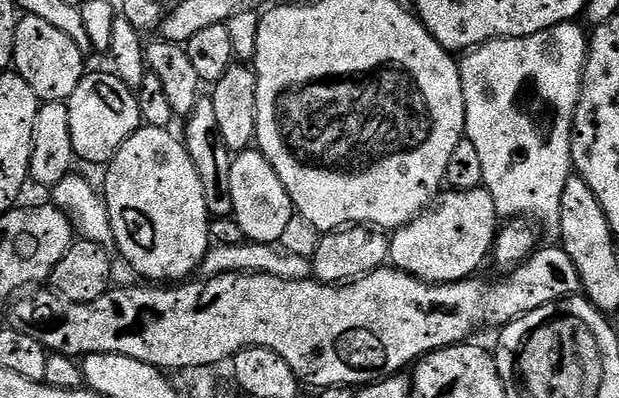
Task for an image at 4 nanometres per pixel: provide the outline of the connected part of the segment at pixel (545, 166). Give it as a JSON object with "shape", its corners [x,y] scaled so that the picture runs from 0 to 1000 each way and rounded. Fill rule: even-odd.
{"shape":[[[929,53],[910,55],[905,65],[890,65],[874,85],[859,85],[855,95],[796,95],[793,106],[767,118],[742,148],[743,198],[746,231],[753,261],[753,312],[750,324],[753,344],[772,372],[772,394],[779,399],[779,432],[782,435],[780,475],[792,482],[801,515],[801,535],[814,553],[858,553],[866,558],[903,560],[905,525],[908,523],[908,472],[914,472],[914,452],[926,445],[924,425],[924,314],[927,281],[934,271],[937,249],[937,204],[943,188],[943,158],[950,151],[952,98],[943,75]]]}

